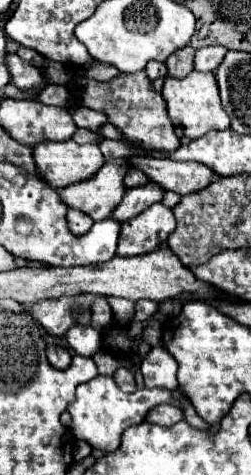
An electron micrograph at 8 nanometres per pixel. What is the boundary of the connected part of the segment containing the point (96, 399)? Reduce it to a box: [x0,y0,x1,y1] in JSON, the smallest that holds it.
[69,376,181,452]

